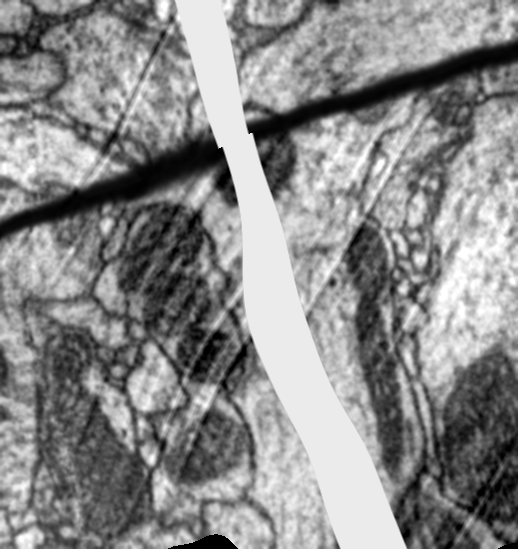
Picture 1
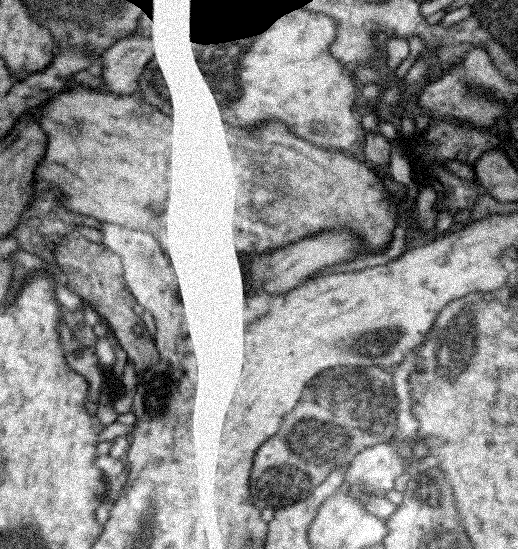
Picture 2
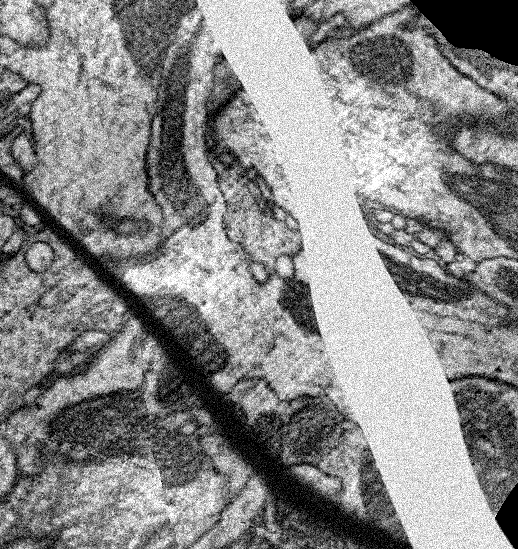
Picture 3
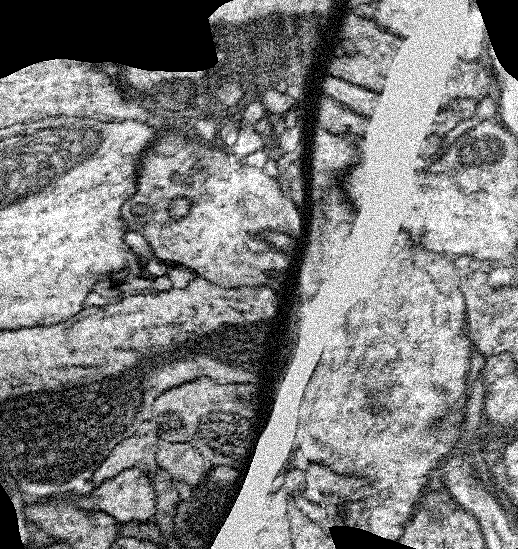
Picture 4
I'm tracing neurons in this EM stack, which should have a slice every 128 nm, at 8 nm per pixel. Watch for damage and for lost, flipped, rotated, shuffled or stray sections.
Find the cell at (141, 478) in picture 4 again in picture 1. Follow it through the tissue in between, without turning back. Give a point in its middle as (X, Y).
(154, 386)

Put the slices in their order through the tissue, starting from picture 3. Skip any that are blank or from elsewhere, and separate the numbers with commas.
3, 1, 2, 4

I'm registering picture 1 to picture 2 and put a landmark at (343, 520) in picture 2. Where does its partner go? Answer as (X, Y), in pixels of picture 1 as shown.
(161, 394)

